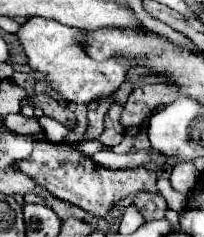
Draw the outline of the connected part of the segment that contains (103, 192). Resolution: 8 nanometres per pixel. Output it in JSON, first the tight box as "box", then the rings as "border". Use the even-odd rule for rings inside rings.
{"box":[20,143,158,215],"border":[[[40,143],[36,145],[36,149],[32,151],[32,155],[24,161],[20,161],[20,171],[34,177],[34,181],[42,187],[46,187],[52,195],[70,201],[74,205],[80,205],[86,211],[92,211],[96,215],[106,215],[108,209],[124,199],[130,193],[138,193],[138,191],[150,191],[156,193],[156,179],[158,173],[154,169],[146,169],[146,167],[138,167],[138,169],[122,169],[122,171],[112,171],[112,169],[104,169],[100,165],[96,165],[90,157],[82,155],[82,153],[72,153],[72,157],[68,157],[68,161],[64,161],[64,157],[60,157],[60,153],[56,153],[56,145],[52,143]]]}

